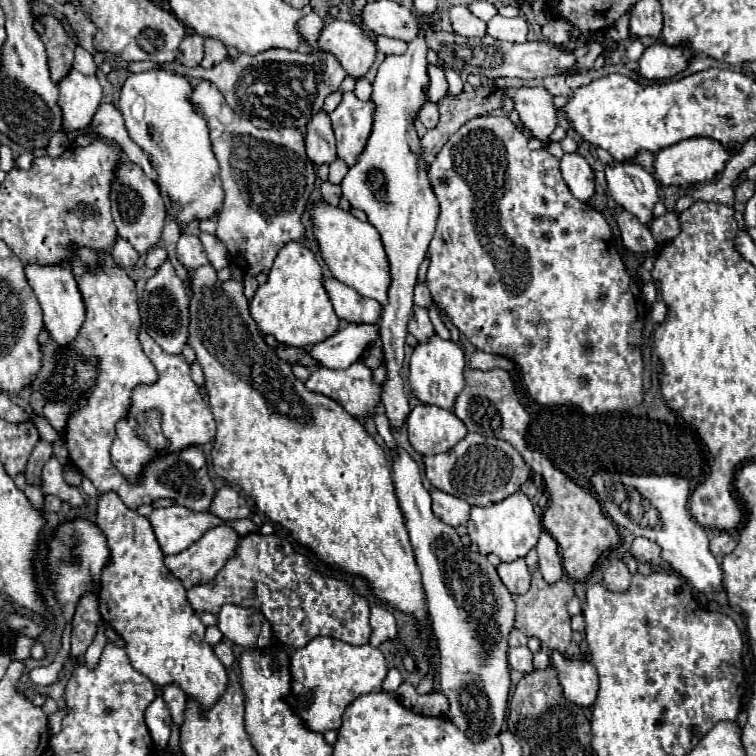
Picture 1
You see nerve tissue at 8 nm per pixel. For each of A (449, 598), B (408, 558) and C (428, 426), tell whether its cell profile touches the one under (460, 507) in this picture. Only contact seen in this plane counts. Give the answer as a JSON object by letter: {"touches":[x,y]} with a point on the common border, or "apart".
{"A":{"touches":[436,514]},"B":"apart","C":"apart"}

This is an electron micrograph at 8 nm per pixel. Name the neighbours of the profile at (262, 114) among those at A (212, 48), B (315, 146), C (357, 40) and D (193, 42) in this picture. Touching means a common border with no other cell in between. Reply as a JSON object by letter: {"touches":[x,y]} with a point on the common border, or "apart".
{"A":{"touches":[214,65]},"B":{"touches":[312,116]},"C":{"touches":[336,58]},"D":{"touches":[187,66]}}

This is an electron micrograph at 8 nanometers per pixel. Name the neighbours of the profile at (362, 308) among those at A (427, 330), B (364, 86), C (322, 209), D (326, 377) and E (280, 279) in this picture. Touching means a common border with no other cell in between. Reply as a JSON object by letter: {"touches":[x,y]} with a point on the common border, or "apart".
{"A":"apart","B":"apart","C":{"touches":[356,291]},"D":"apart","E":{"touches":[330,300]}}

